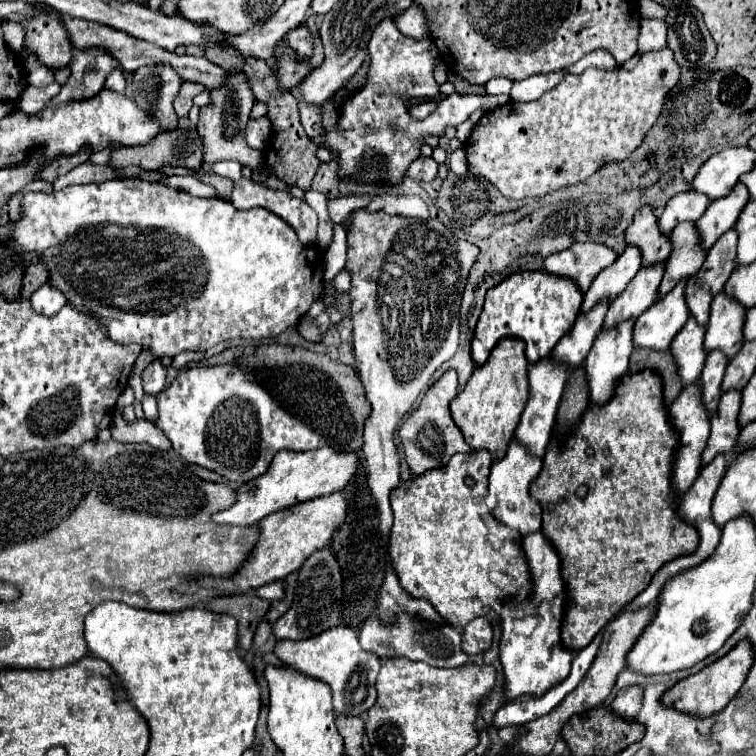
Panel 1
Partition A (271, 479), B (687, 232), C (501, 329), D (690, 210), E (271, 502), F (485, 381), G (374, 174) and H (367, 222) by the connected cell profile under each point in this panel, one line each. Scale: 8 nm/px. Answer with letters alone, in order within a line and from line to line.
A E
B
C
D
F
G
H

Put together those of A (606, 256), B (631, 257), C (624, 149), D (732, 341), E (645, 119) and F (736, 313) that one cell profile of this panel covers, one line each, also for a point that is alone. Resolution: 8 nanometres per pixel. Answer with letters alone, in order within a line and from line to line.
A
B
C E
D F

